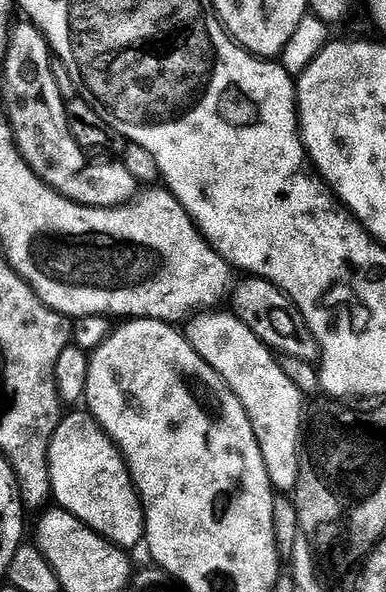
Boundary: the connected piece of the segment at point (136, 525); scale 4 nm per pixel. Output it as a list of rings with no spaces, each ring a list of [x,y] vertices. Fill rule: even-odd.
[[[72,410],[61,419],[60,425],[52,439],[48,451],[48,469],[52,475],[52,495],[55,503],[74,514],[87,528],[92,528],[99,536],[109,540],[111,544],[125,550],[132,550],[136,543],[145,539],[144,506],[140,503],[140,494],[132,482],[132,473],[119,447],[112,441],[104,429],[97,424],[94,417],[87,411]]]

